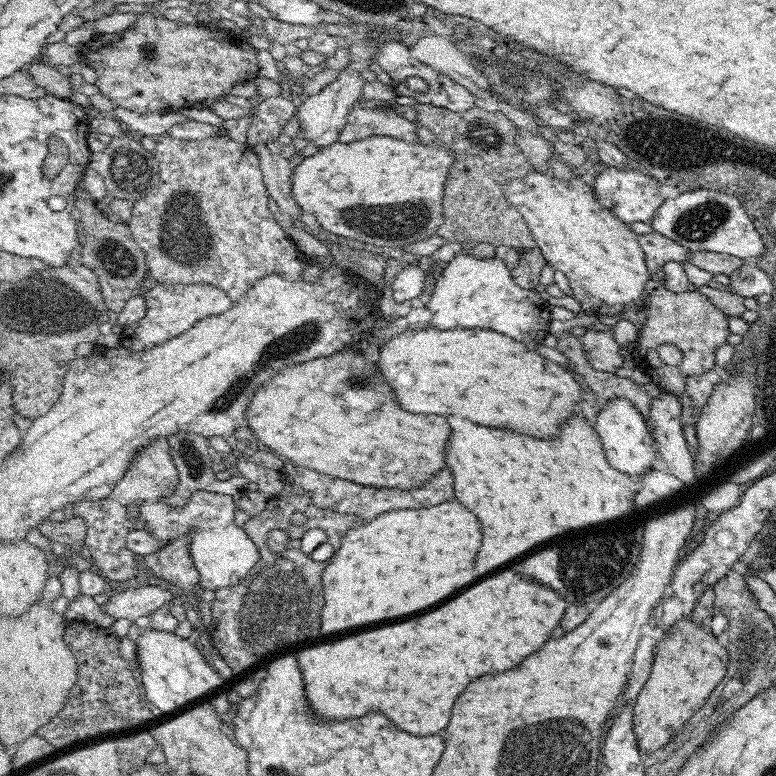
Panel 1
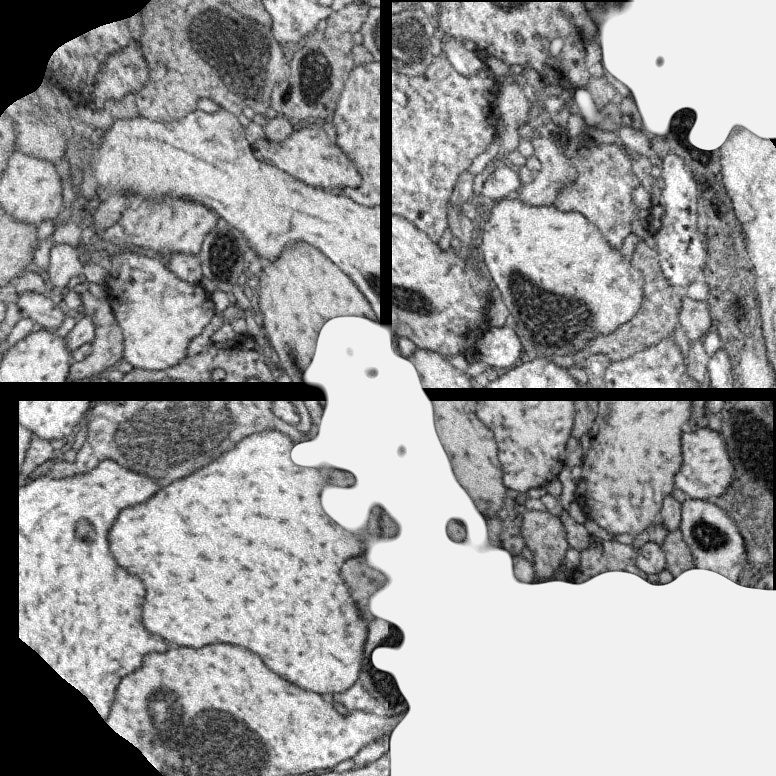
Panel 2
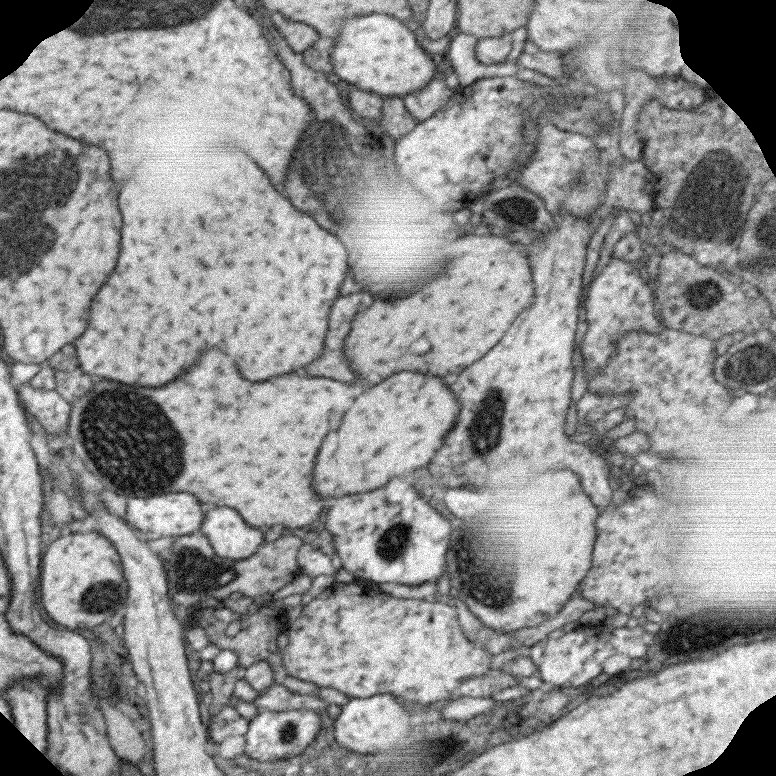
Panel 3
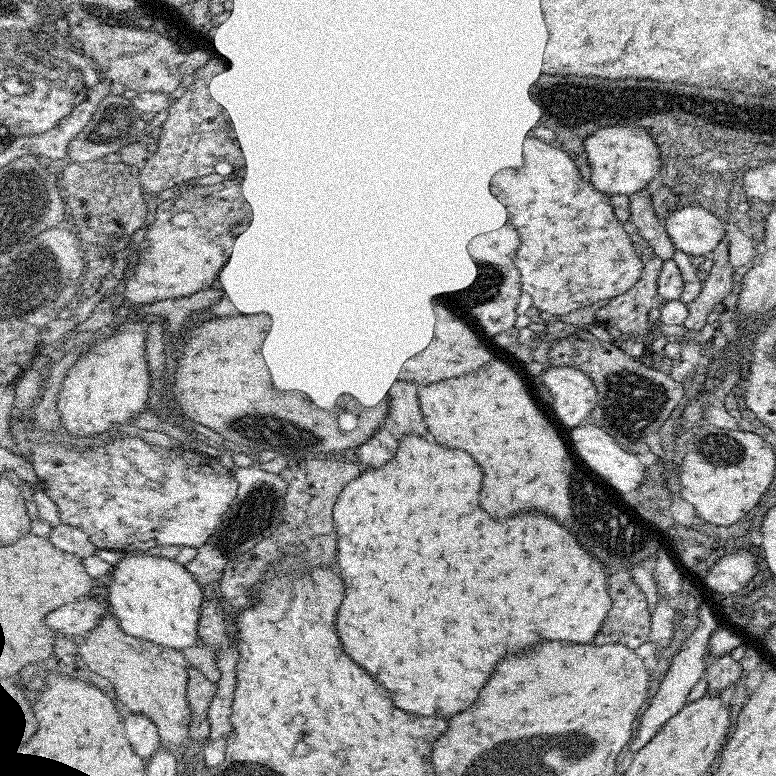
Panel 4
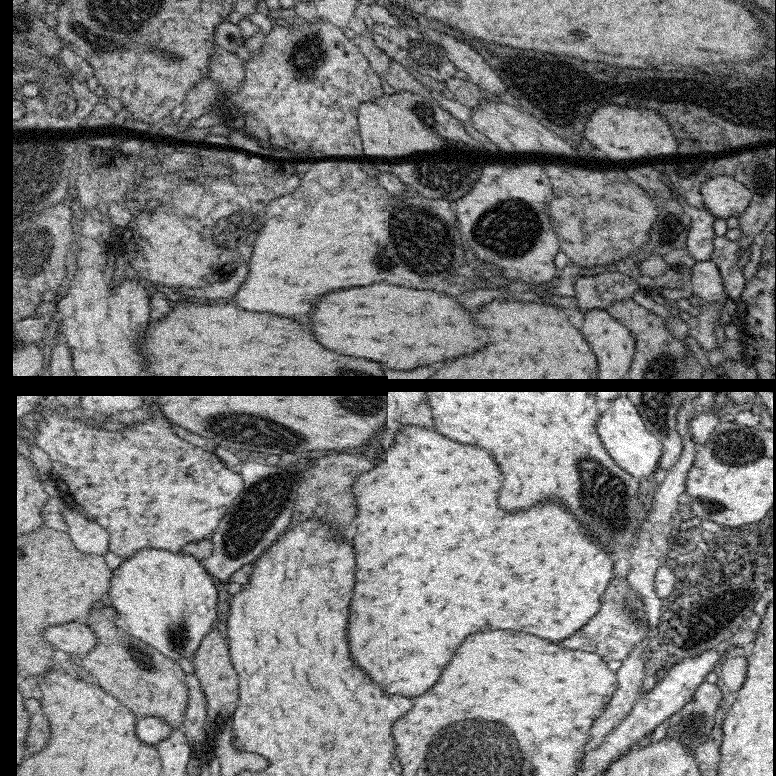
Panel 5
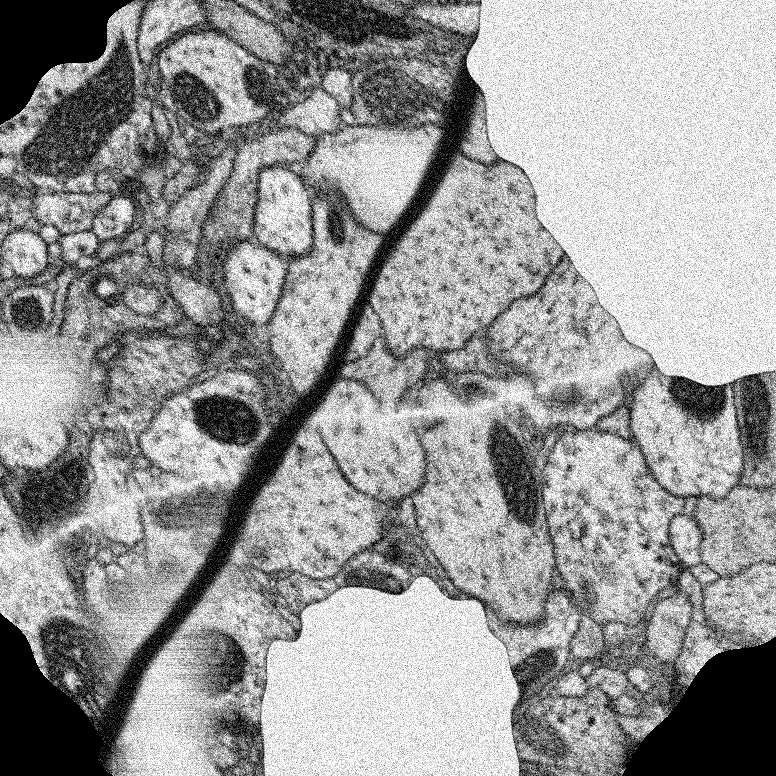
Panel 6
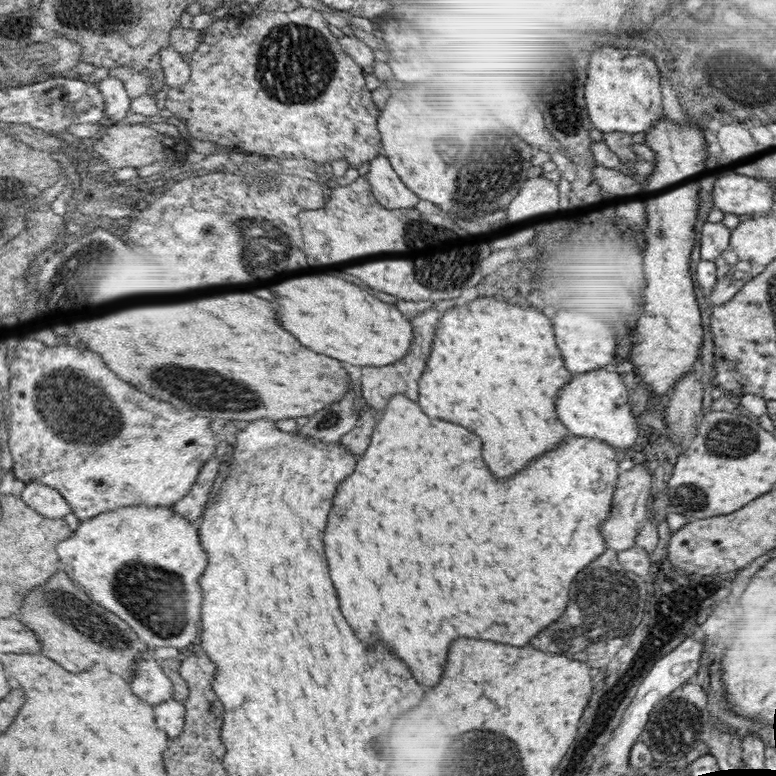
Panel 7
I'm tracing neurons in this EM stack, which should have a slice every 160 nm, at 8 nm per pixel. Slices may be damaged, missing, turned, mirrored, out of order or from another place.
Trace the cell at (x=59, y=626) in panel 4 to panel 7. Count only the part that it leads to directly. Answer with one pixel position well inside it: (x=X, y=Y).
(x=14, y=636)

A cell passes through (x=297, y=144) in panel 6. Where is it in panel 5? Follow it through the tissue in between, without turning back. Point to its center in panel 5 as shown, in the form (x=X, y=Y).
(x=662, y=367)

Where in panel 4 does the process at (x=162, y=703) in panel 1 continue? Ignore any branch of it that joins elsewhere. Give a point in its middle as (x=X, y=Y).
(x=157, y=598)

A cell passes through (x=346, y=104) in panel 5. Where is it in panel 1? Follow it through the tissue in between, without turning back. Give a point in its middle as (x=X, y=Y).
(x=363, y=122)

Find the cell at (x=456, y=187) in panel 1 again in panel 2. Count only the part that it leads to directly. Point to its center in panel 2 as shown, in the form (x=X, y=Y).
(x=655, y=322)

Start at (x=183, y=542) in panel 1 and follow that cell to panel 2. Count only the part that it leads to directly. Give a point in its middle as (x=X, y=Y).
(x=108, y=348)

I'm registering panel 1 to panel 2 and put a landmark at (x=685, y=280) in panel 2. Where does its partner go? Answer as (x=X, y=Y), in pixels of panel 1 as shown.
(x=477, y=97)

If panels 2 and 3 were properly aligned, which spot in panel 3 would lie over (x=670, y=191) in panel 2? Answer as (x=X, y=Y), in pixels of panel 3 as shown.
(x=620, y=631)

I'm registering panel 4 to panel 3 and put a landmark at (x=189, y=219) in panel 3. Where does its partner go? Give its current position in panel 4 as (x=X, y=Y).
(x=420, y=651)

